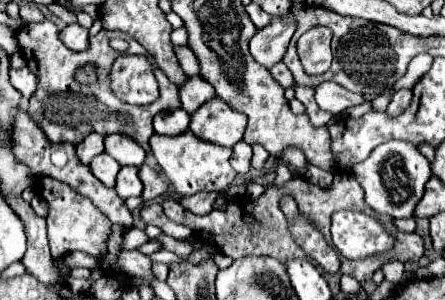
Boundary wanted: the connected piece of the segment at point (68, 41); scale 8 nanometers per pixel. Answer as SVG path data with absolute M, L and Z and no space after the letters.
M69 24L59 32L59 40L71 50L85 50L85 46L89 44L87 28L83 28L79 24Z

